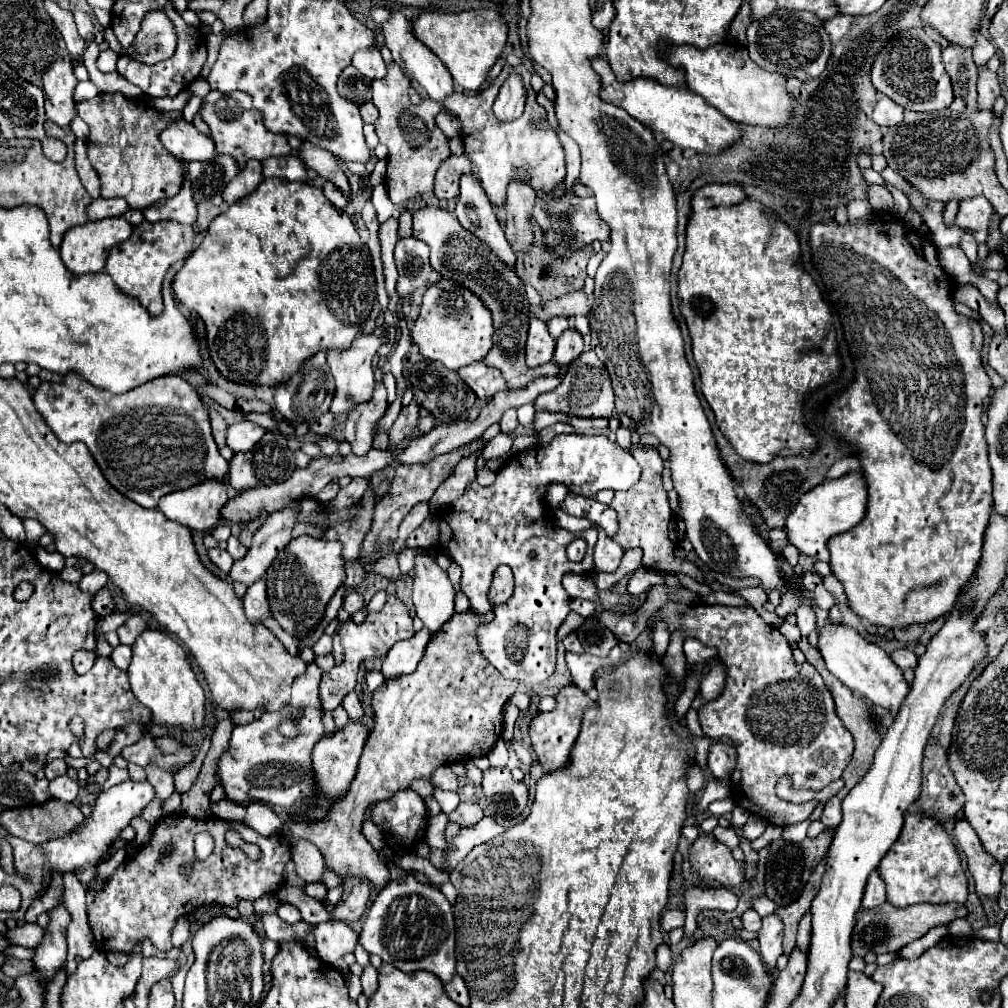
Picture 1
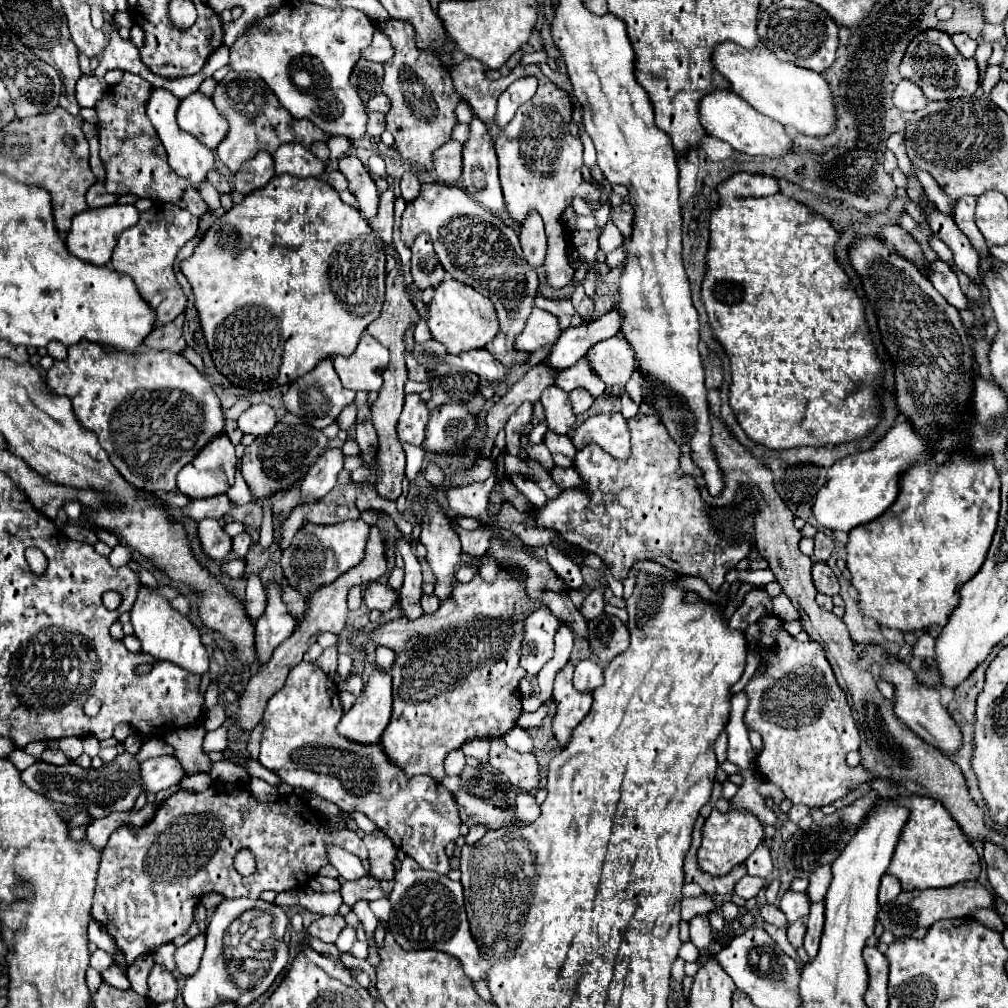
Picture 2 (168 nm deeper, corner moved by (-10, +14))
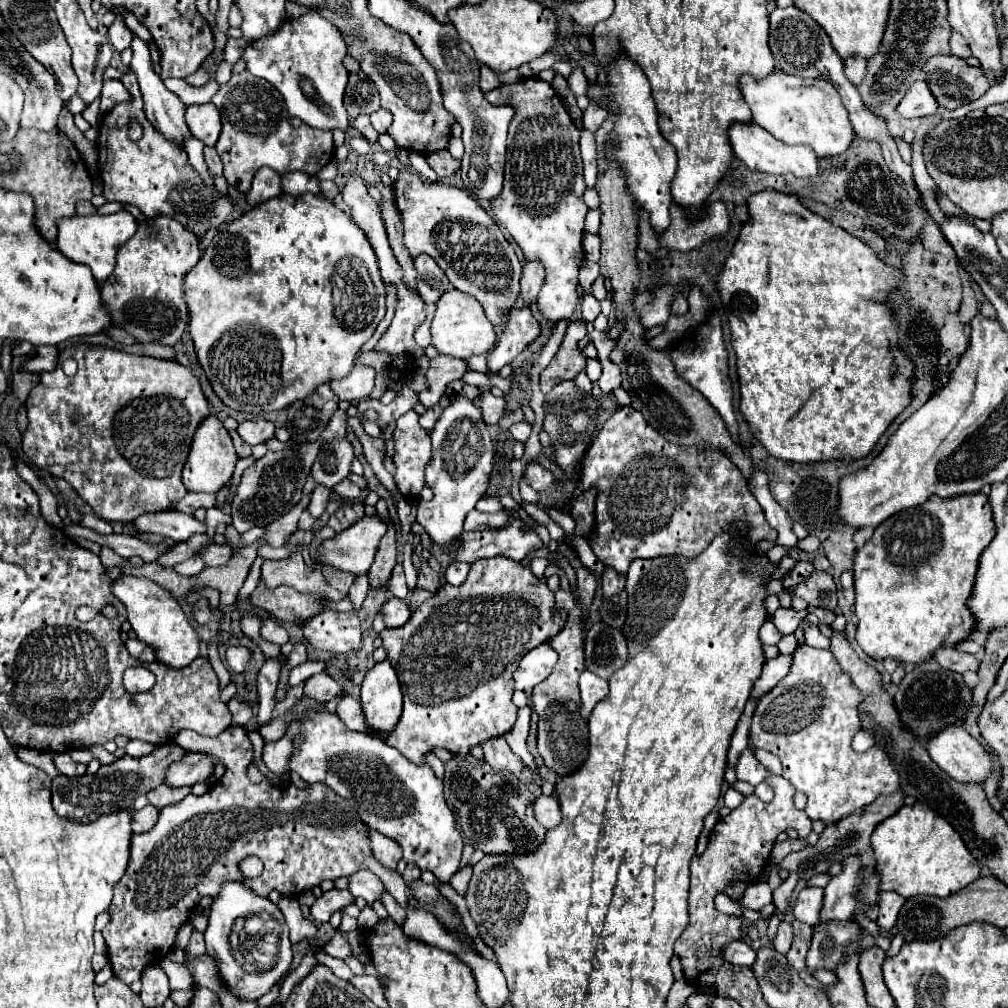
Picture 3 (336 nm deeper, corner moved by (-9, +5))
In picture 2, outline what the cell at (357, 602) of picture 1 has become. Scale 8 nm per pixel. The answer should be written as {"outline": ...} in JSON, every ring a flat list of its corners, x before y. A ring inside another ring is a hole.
{"outline":[[373,581,365,587,363,599,369,609,379,609,383,613,383,611,393,609,393,601,397,601,397,591,389,589,387,585,383,585,379,581]]}

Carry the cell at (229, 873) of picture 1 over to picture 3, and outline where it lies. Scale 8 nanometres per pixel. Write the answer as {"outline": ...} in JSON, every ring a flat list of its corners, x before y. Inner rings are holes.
{"outline":[[228,726,224,732,220,732,214,738,200,736,192,730,182,730,174,742,186,746,188,750,194,748,214,754,226,766,226,774,204,796,188,794,182,802,162,808,160,820,150,832,132,836,128,870,124,878,120,878,120,882,116,882,114,886,114,898,110,904,112,920,102,930,116,978,120,978,126,984,132,984,140,980,144,966,152,964,152,960,166,958,166,954,174,946,178,928,188,920,190,912,198,906,200,898,216,896,220,882,236,880,236,866,246,856,258,856,264,864,264,870,258,878,250,878,244,884,252,886,252,890,264,896,268,896,272,888,276,888,280,894,297,895,318,886,324,880,336,880,340,876,348,876,358,870,370,870,382,878,382,882,388,886,388,892,396,898,396,902,400,902,400,906,406,908,408,900,414,898,420,908,426,908,436,918,440,918,450,934,462,938,464,942,470,942,462,918,458,914,458,908,452,902,448,902,448,898,444,898,434,884,424,884,422,880,416,880,410,886,404,882,398,870,390,870,374,858,366,822,362,822,360,814,356,812,356,808,350,806,350,802,346,802,334,790,328,790,326,784,316,782,300,790,294,784,278,786,270,778,264,778,258,784,252,782,246,776,246,770,252,762,252,742,248,740,248,734,242,726]]}

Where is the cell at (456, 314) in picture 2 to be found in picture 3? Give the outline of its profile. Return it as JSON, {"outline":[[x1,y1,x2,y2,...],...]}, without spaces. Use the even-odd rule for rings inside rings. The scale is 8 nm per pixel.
{"outline":[[456,288,446,290,436,304,436,314,432,320,432,346,440,354,468,360,474,354,490,352,494,344,496,344,496,332,494,326,488,322,480,302]]}

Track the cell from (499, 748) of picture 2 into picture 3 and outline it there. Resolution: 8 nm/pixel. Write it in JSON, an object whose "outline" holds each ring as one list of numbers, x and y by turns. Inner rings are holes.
{"outline":[[502,736,490,738,488,742,482,744,484,748,484,758,494,770,508,770,508,772,520,772,524,768,524,762,520,756,516,756,506,740]]}

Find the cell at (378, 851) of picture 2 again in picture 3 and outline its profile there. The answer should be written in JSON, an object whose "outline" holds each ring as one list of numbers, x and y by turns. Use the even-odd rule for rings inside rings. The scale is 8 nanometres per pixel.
{"outline":[[370,830,370,840,372,840,372,852,378,858,378,862,388,868,396,868,396,864,402,858,400,844,392,838,386,838,378,830]]}

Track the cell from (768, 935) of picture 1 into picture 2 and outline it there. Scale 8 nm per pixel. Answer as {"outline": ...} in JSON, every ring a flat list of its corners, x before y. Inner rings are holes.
{"outline":[[787,891,779,901,779,909,785,913,787,925,791,925,795,919,807,915,809,905,811,905,811,901,809,901,807,893,795,893,795,891]]}

